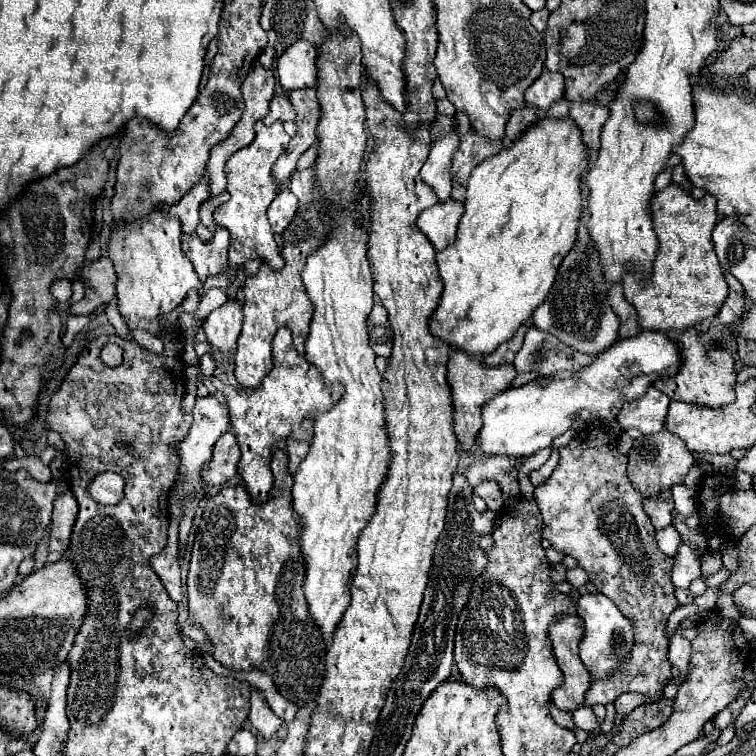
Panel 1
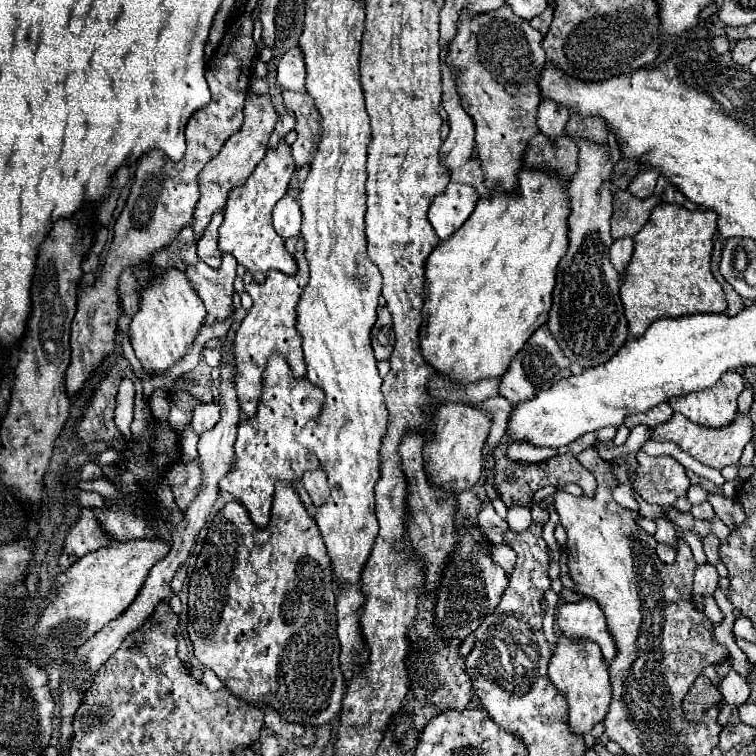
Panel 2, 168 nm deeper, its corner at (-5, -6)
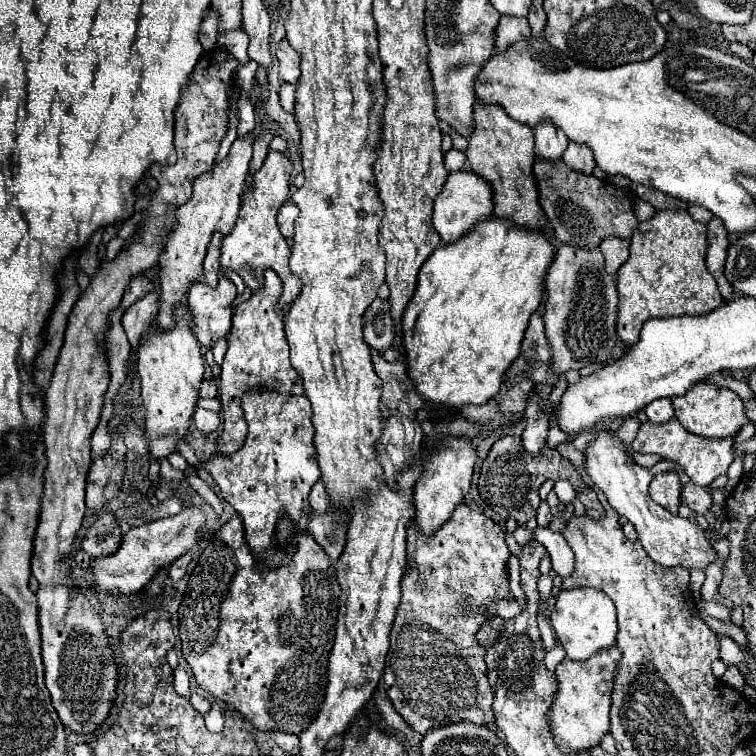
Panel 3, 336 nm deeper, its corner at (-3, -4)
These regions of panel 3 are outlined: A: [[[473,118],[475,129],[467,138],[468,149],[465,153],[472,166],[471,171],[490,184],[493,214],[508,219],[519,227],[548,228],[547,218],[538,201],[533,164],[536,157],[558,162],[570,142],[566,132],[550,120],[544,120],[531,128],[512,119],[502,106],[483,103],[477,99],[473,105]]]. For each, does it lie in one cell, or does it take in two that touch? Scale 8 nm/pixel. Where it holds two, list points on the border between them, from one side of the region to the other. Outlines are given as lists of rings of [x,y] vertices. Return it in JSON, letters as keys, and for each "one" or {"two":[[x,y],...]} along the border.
{"A":{"two":[[533,127],[533,150],[536,156]]}}

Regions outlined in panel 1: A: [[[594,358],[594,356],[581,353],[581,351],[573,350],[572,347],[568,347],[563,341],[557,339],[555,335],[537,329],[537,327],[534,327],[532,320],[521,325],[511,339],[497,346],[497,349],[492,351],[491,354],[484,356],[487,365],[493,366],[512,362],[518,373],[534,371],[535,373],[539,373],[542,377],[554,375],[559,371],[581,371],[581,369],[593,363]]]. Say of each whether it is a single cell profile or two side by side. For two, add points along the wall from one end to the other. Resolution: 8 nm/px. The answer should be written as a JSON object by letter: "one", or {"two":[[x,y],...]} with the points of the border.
{"A":{"two":[[533,327],[524,334],[522,343],[512,362]]}}

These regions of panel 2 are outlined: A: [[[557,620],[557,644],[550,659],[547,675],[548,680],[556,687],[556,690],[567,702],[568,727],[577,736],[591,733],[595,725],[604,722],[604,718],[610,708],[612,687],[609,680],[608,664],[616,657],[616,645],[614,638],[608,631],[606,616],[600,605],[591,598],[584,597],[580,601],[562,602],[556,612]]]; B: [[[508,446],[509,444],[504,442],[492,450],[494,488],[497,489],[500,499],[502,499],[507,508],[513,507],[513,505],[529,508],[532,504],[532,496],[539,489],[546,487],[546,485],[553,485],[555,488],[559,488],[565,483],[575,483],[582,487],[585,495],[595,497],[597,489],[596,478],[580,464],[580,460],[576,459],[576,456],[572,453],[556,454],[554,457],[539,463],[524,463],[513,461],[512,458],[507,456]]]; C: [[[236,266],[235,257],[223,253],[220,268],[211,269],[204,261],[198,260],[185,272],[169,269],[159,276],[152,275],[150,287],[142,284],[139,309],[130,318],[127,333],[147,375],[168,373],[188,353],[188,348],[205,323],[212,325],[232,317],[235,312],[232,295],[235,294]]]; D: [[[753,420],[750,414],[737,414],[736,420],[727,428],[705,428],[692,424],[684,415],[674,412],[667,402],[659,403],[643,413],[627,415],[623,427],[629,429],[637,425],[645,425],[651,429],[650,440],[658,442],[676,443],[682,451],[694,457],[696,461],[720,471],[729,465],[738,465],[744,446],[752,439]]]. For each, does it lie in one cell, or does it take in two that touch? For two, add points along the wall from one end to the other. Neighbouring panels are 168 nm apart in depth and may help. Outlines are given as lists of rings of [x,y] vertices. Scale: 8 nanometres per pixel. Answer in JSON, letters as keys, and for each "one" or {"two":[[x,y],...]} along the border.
{"A":{"two":[[558,633],[560,632],[573,640],[592,640],[601,650],[601,655],[607,664]]},"B":"one","C":{"two":[[185,272],[188,283],[206,311],[205,322]]},"D":{"two":[[675,412],[670,418],[657,424],[651,430]]}}

